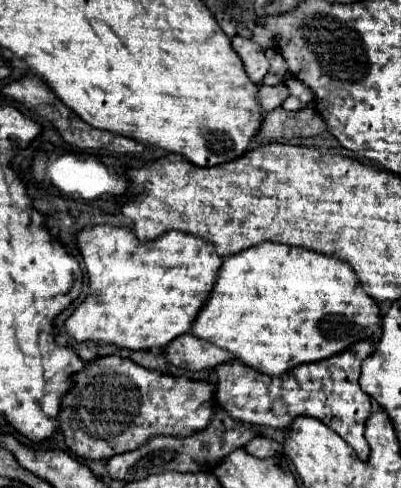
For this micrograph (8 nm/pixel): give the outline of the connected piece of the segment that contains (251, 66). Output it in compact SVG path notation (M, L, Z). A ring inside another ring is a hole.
M233 37L233 49L239 53L239 57L245 63L245 71L247 75L255 81L261 83L265 79L265 75L269 73L269 61L263 55L263 47L251 39L245 37Z

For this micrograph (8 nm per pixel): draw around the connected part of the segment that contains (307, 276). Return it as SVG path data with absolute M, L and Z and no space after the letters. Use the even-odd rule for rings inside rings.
M259 243L223 261L213 293L193 323L193 335L213 341L265 375L281 375L301 363L315 363L339 355L341 349L357 341L371 339L377 343L381 339L381 309L361 289L359 277L349 263L305 247Z

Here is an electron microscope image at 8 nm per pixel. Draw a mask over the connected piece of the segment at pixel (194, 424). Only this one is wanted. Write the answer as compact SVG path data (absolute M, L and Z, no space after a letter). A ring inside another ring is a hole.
M101 357L95 363L85 365L81 373L75 375L77 383L73 389L63 397L61 411L59 411L59 423L61 431L65 435L65 443L77 457L83 459L111 459L119 453L133 451L153 439L155 435L177 435L187 437L191 433L197 433L209 425L213 413L215 413L215 385L207 381L193 381L187 377L171 377L161 375L133 363L131 359L121 357Z

